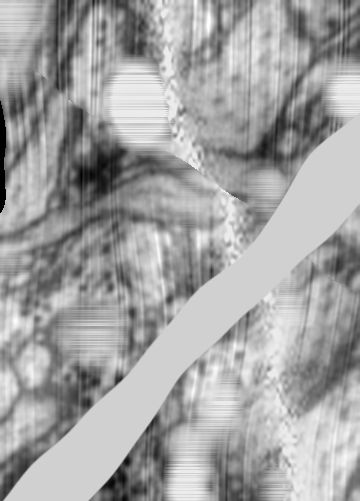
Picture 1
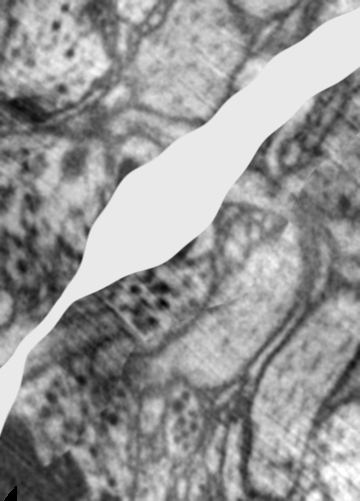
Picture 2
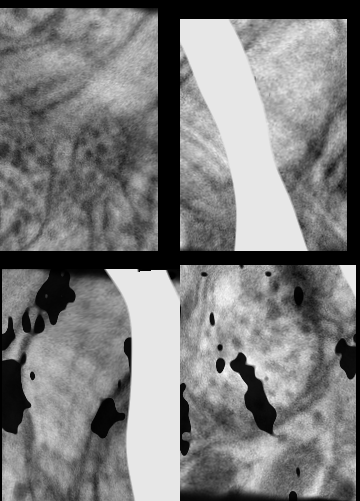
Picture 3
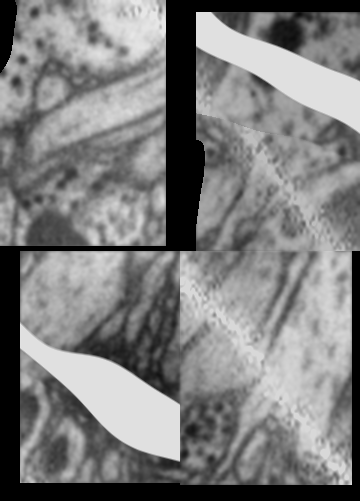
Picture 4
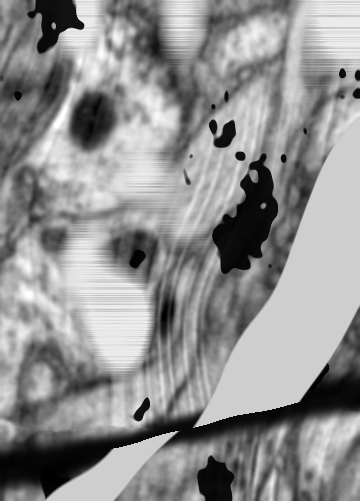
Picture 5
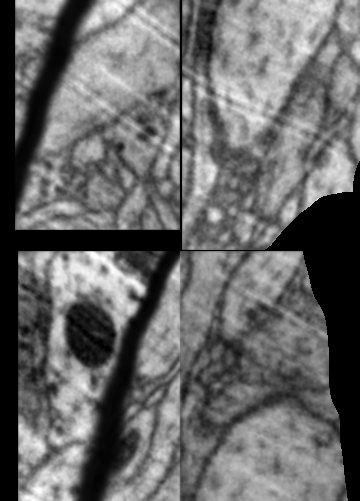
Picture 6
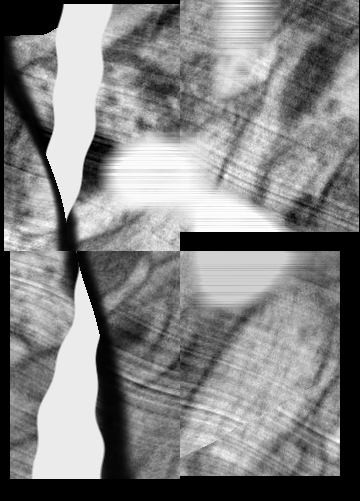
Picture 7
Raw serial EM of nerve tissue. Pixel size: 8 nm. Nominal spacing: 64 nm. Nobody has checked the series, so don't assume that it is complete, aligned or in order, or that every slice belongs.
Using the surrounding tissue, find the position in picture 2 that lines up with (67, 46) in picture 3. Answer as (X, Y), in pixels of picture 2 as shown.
(122, 312)

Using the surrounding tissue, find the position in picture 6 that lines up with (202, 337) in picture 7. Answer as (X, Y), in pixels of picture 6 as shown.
(187, 443)

